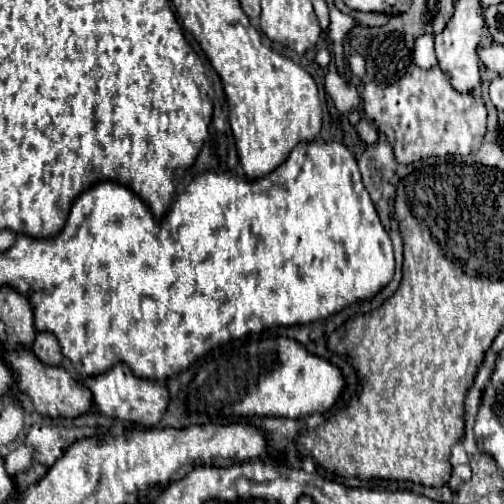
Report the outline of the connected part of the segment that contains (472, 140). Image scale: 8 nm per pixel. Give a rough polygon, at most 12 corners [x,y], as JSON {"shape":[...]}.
{"shape":[[439,67],[367,83],[399,163],[471,155],[487,111]]}

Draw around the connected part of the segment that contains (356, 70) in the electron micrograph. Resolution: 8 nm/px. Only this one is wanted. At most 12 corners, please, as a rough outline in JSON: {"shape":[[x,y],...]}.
{"shape":[[359,53],[347,57],[347,69],[359,78],[366,75],[366,63]]}

